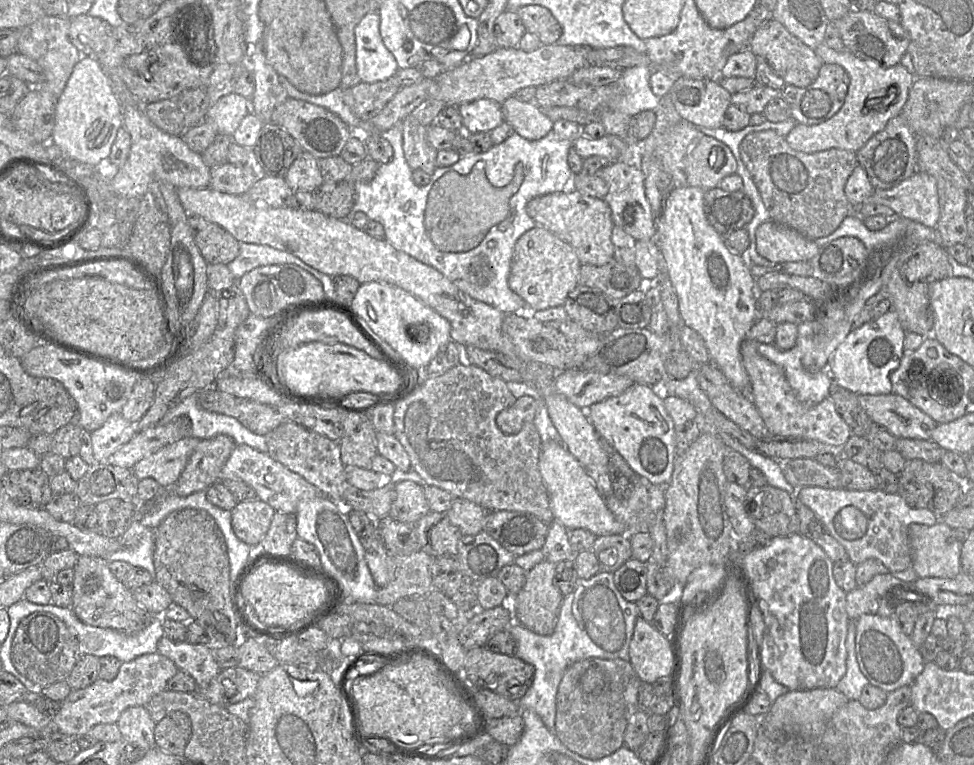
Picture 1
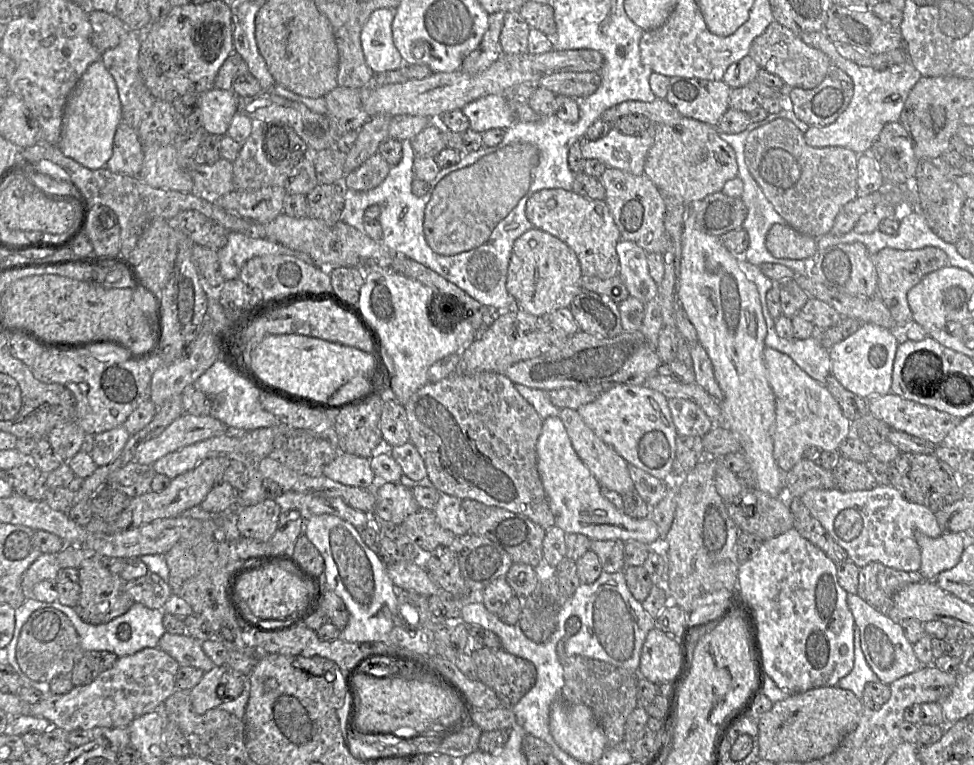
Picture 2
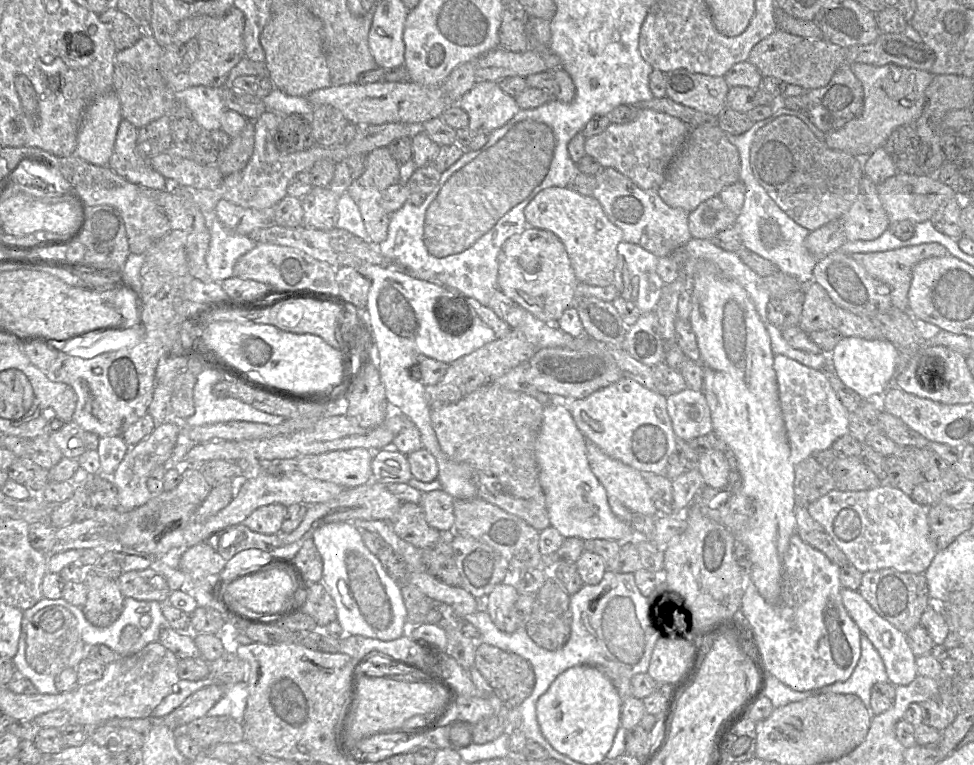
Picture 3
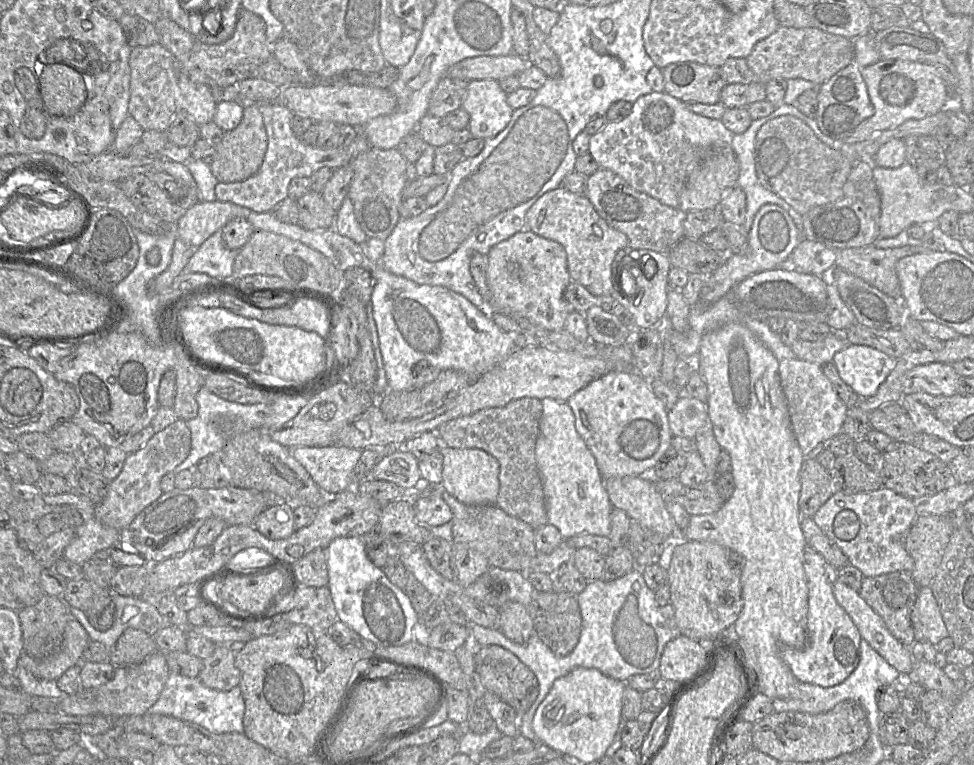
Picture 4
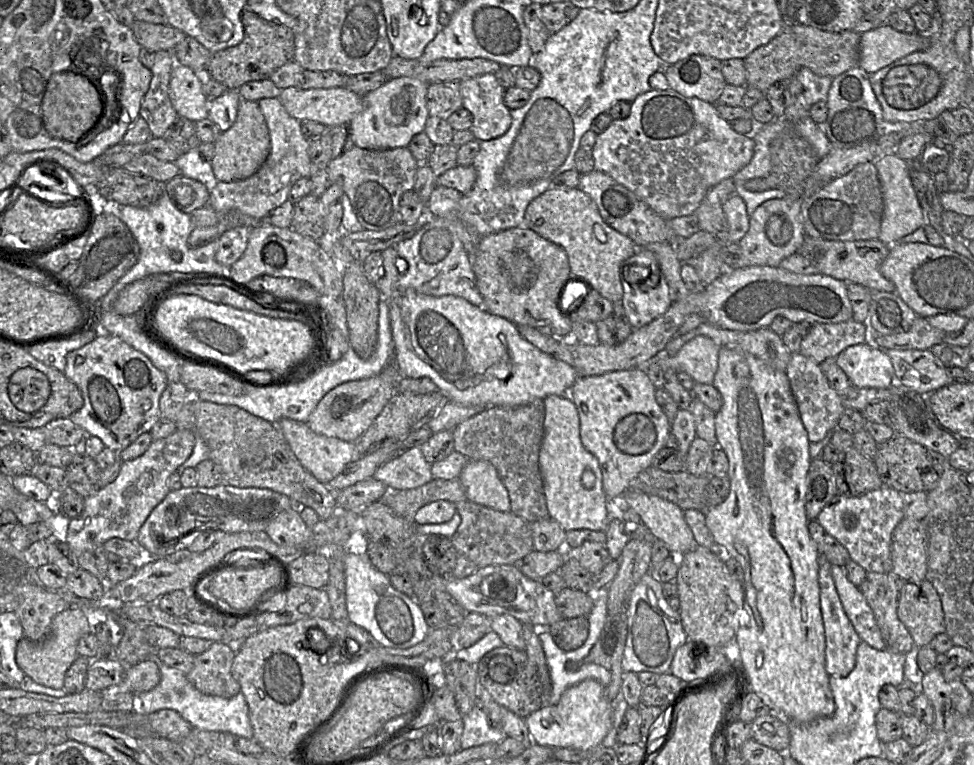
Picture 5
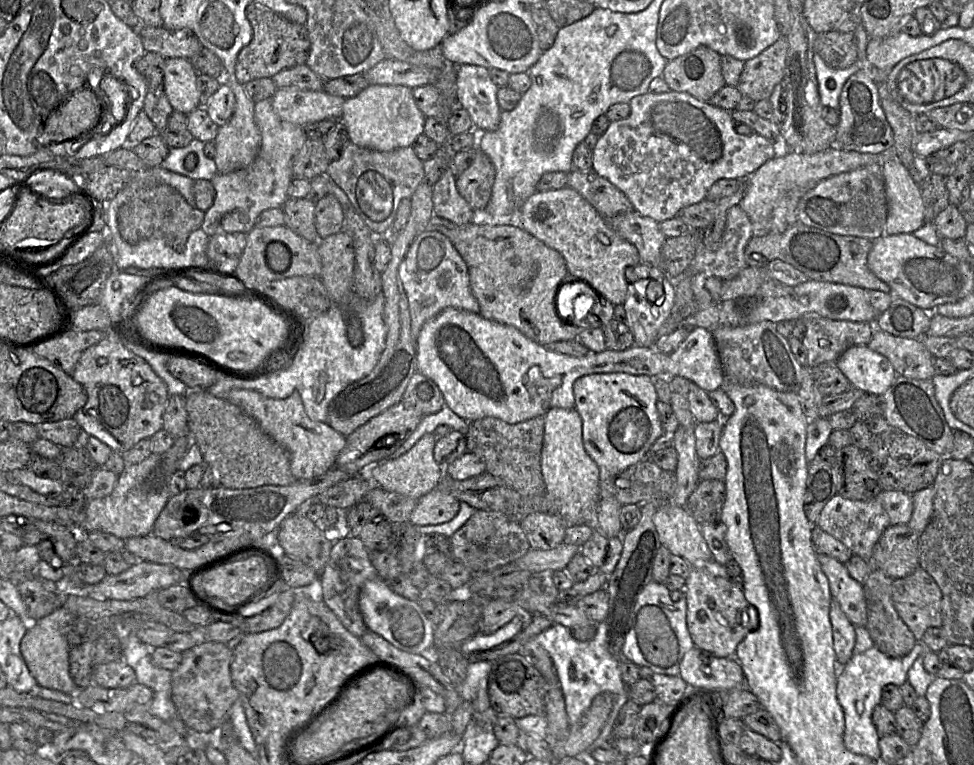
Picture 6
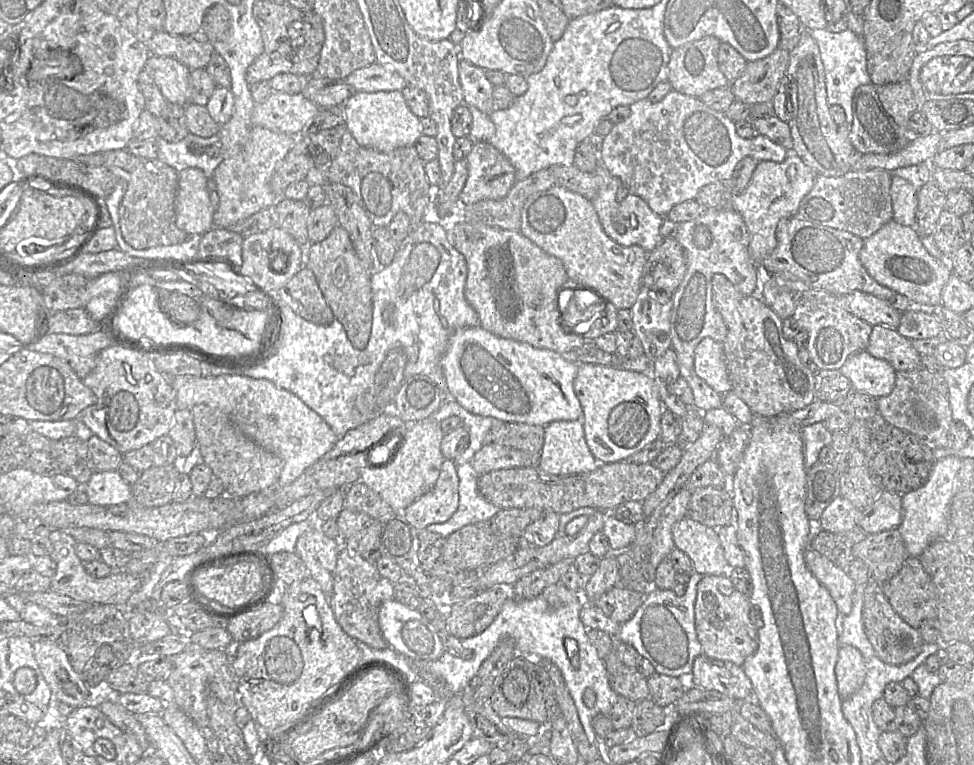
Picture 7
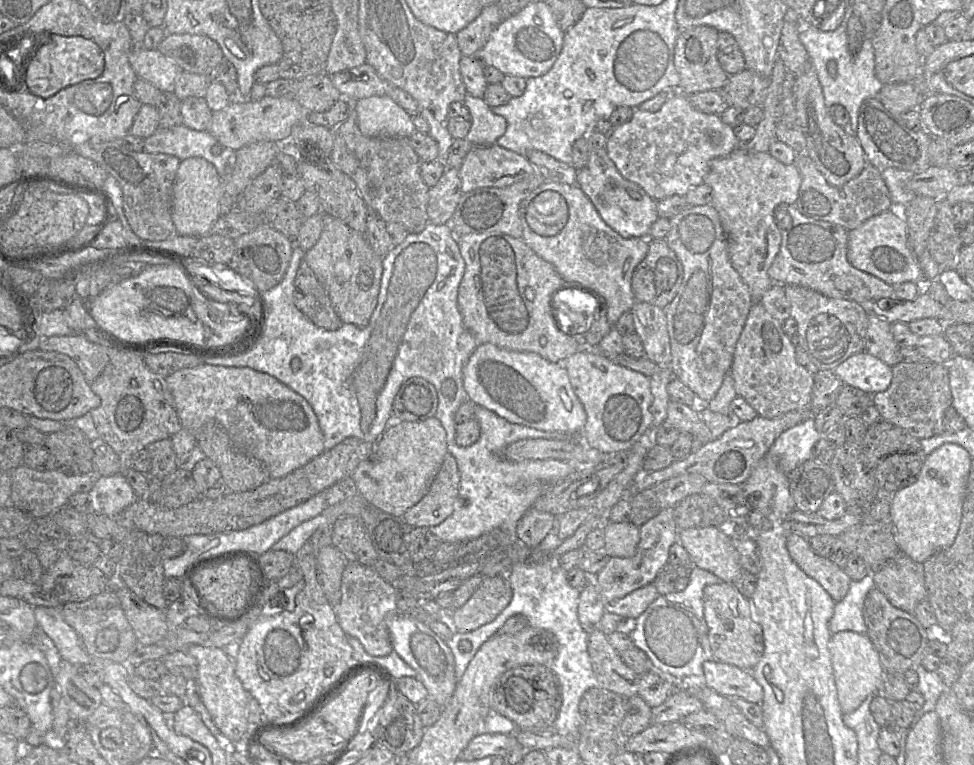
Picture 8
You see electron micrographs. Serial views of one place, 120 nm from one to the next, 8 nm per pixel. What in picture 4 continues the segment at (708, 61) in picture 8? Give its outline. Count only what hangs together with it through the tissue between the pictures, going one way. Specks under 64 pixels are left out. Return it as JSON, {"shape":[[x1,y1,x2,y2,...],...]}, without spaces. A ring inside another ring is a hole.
{"shape":[[679,62,662,69,664,91,685,103,716,104,727,82,722,67]]}

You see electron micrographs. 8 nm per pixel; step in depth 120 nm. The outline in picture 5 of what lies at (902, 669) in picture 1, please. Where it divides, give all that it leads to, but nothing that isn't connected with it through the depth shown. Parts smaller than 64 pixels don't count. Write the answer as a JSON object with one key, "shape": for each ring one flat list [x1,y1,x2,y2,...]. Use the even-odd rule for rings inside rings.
{"shape":[[832,565,831,574,844,611,860,639,877,650,886,649,875,616,859,587,848,580,844,567]]}

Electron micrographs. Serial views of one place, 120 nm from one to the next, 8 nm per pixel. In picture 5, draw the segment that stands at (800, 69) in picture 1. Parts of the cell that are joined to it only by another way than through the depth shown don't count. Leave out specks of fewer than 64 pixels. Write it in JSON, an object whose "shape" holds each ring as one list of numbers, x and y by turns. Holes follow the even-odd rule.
{"shape":[[786,22,781,32,767,44,758,47,744,59,747,71,746,88,768,90,779,80,796,76,801,68,808,68,822,77,836,76,858,66,860,34,853,30,827,32,798,22]]}

